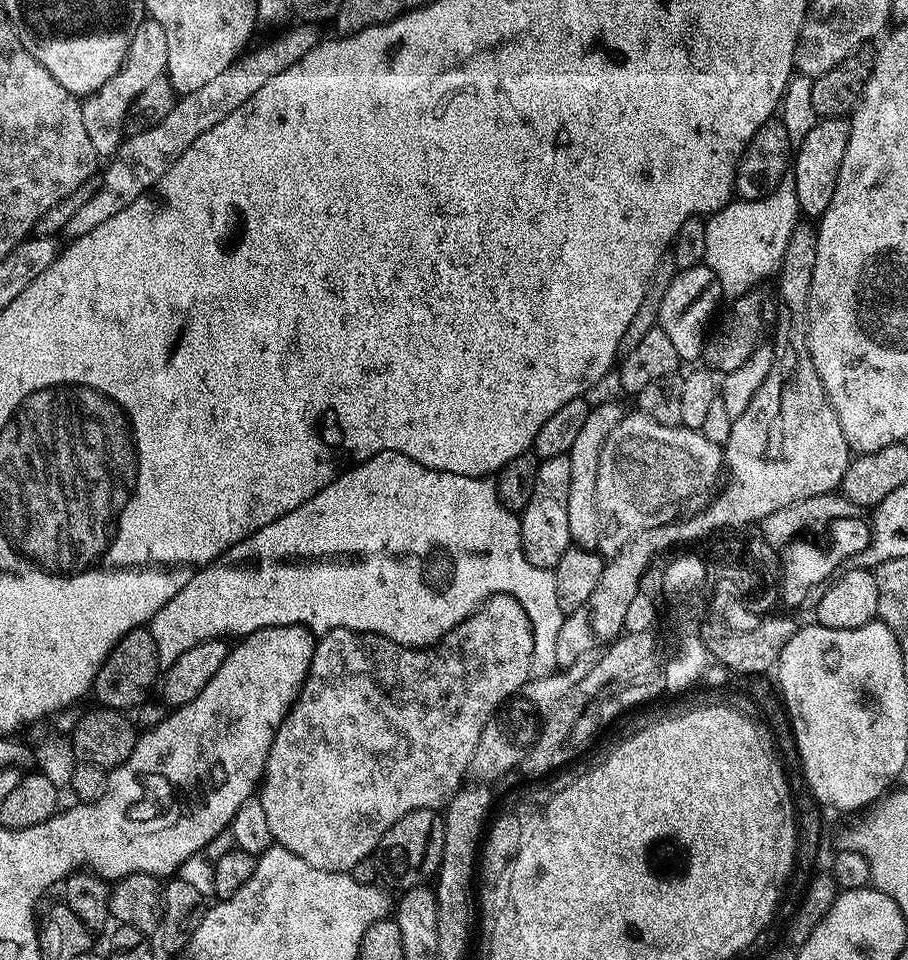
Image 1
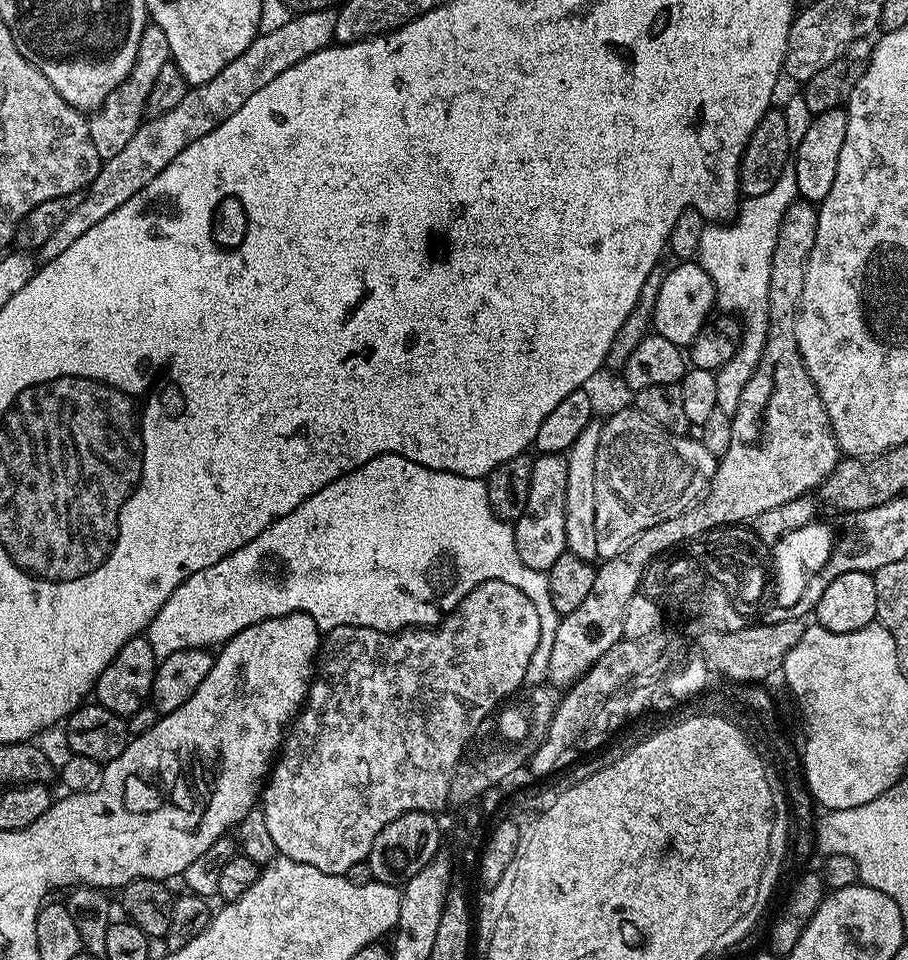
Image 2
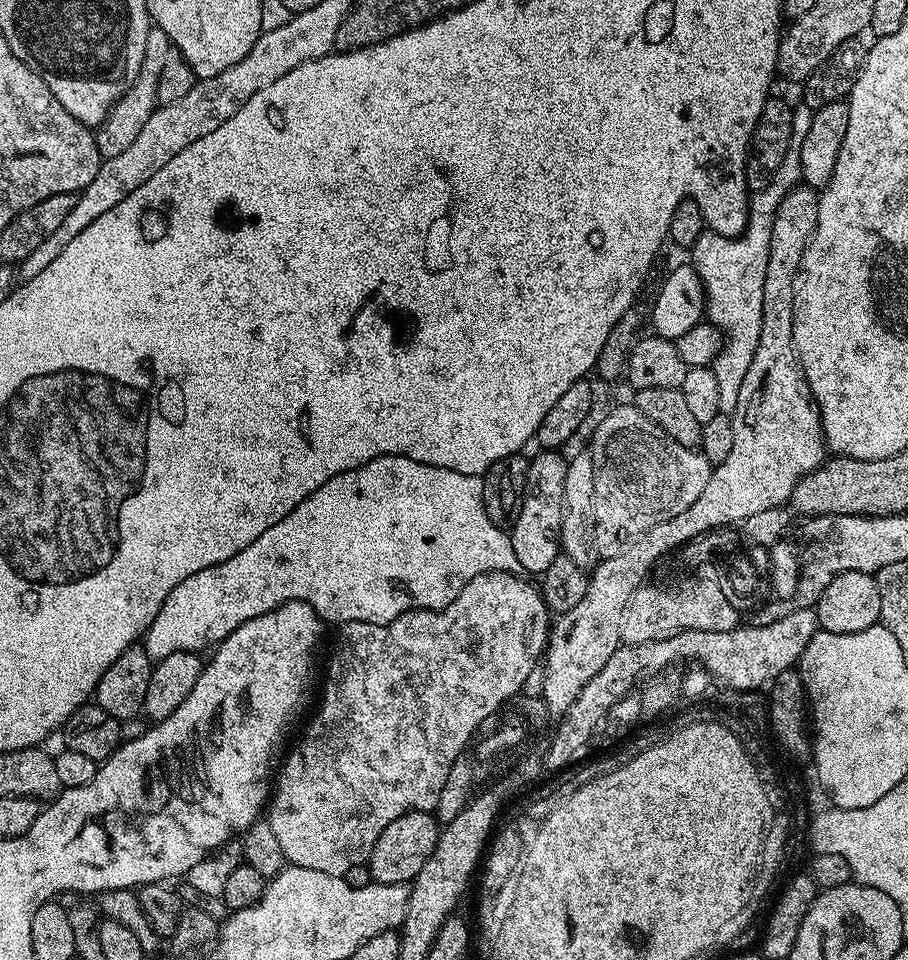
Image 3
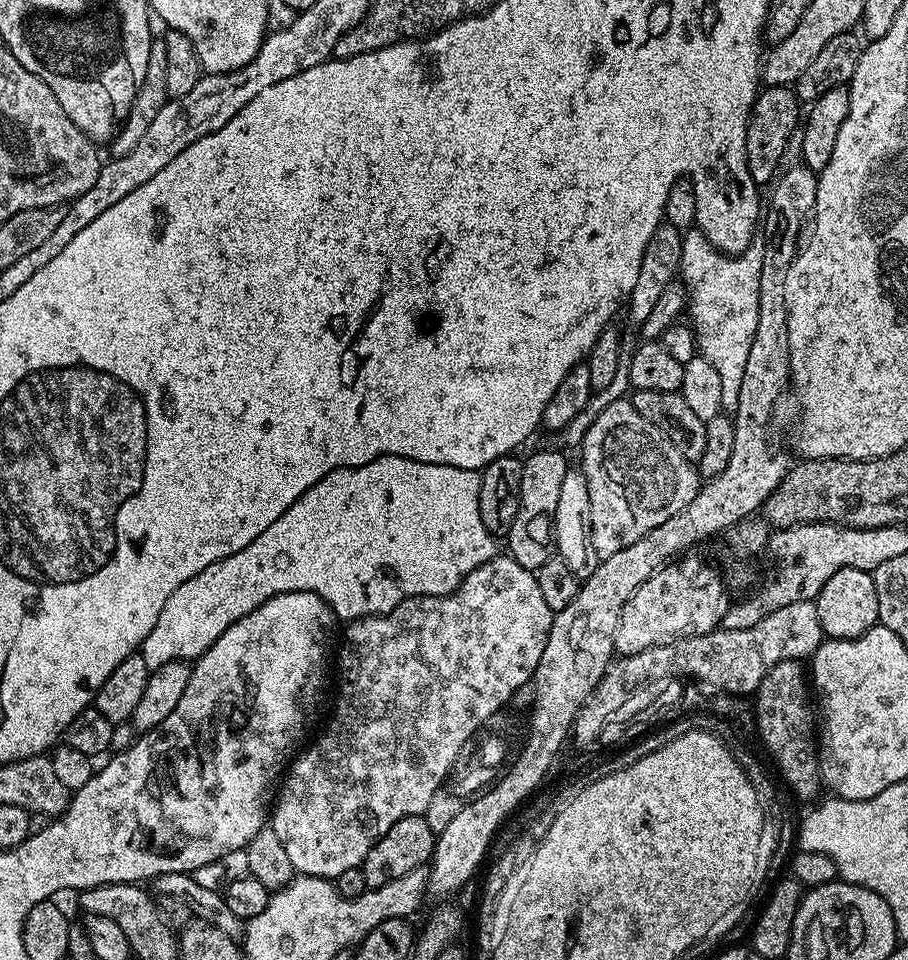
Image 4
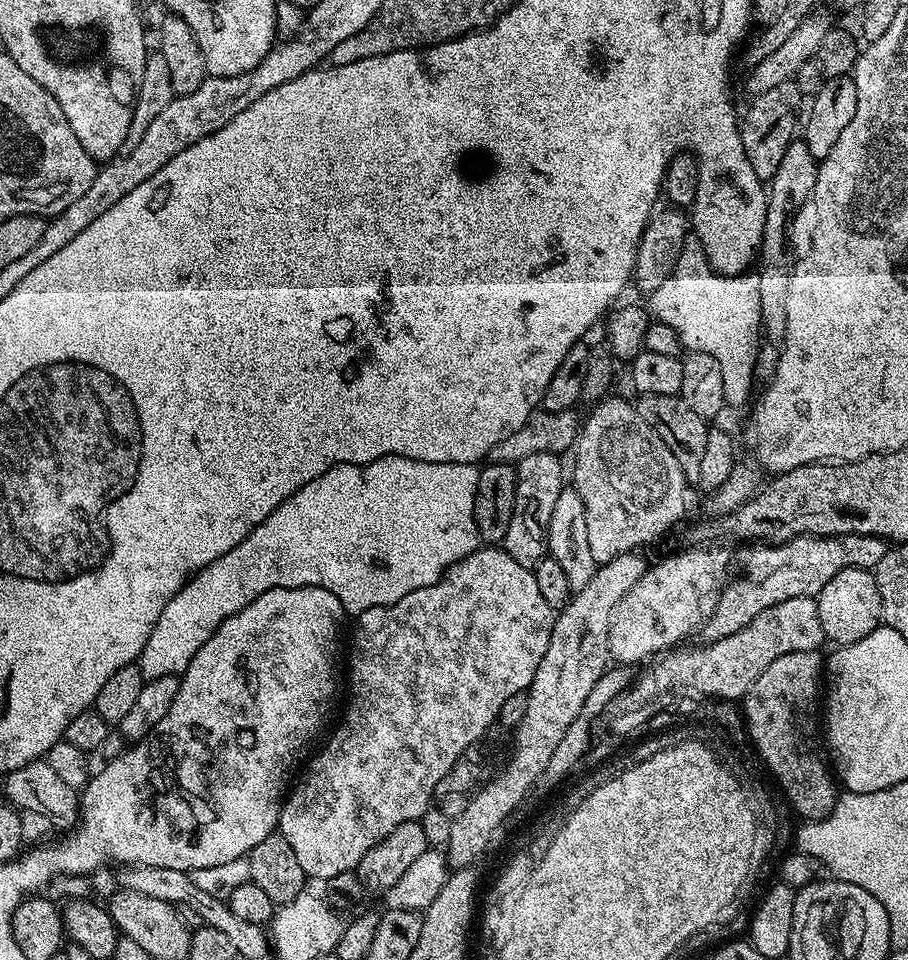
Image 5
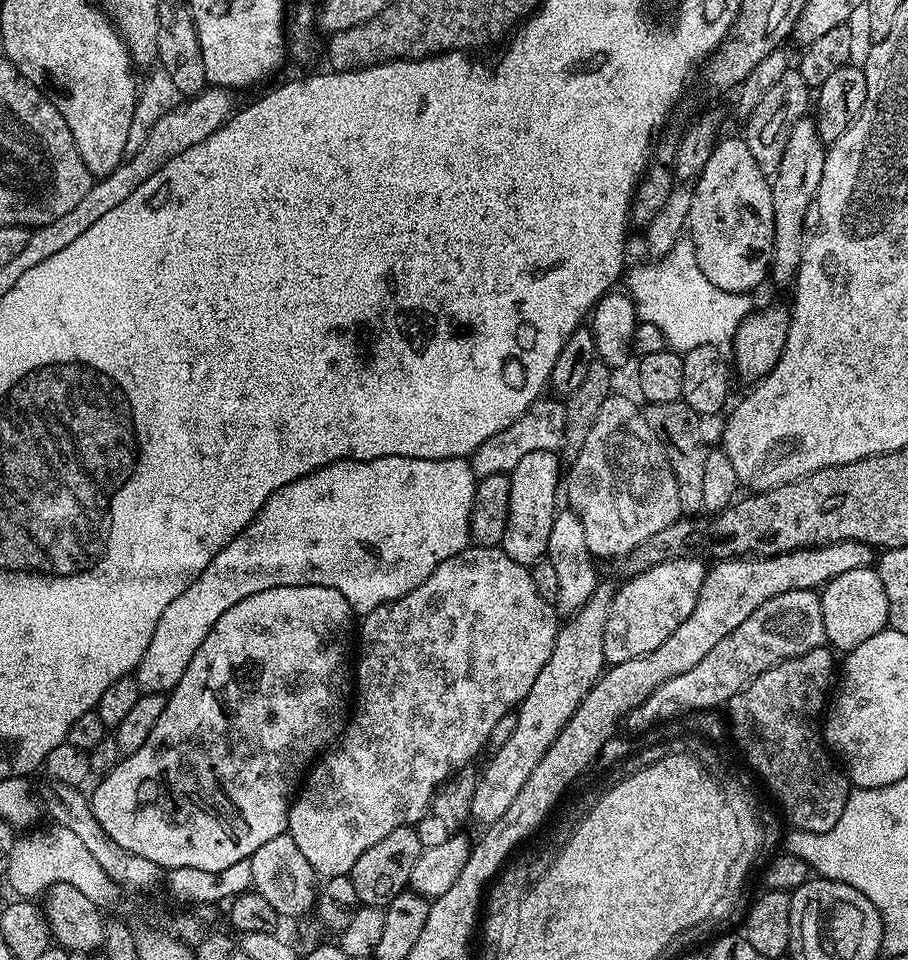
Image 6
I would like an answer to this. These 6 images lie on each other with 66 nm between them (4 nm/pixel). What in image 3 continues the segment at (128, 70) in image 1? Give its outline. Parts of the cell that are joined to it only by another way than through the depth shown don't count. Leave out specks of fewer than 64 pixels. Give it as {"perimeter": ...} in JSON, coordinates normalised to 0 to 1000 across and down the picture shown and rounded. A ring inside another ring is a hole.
{"perimeter":[[[171,27],[164,28],[161,35],[161,52],[156,56],[156,69],[144,80],[143,86],[133,95],[131,102],[117,119],[115,126],[105,134],[104,141],[108,160],[111,168],[127,165],[130,160],[135,160],[141,153],[149,148],[156,131],[167,123],[169,117],[174,109],[174,80],[178,78],[178,72],[183,66],[183,60],[192,56],[192,47],[187,40],[176,29]]]}

